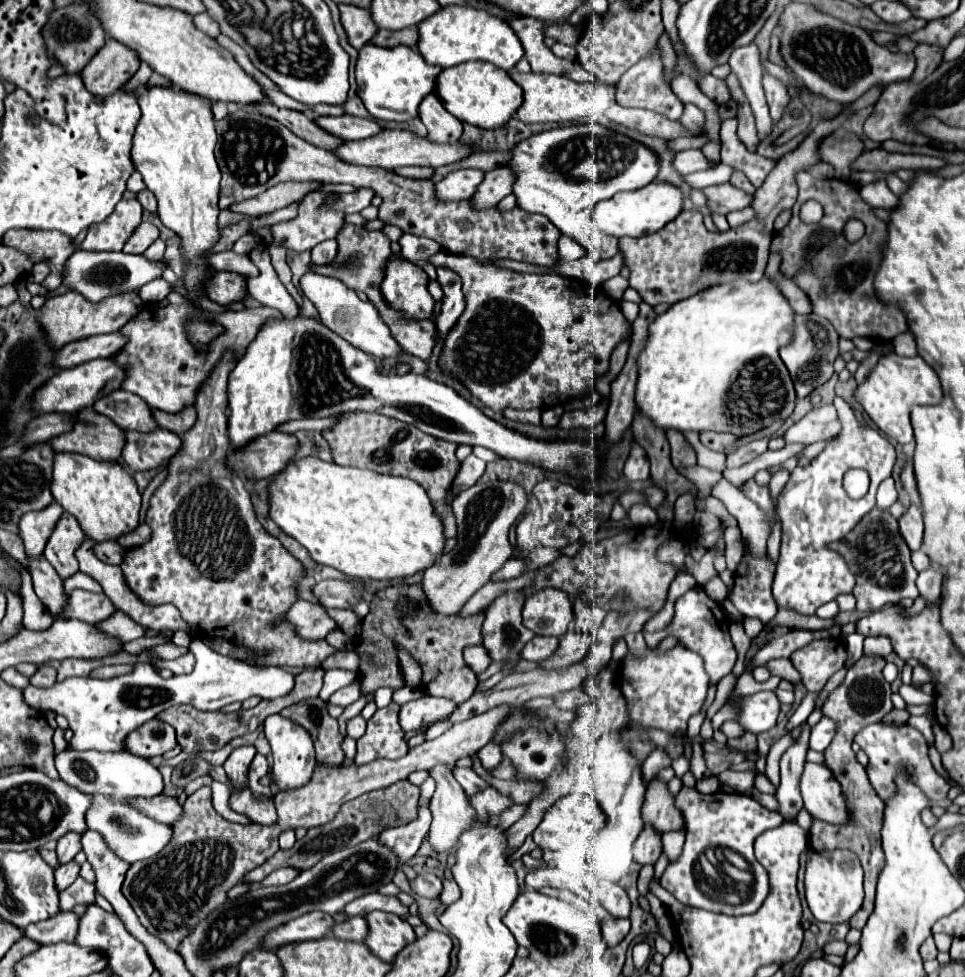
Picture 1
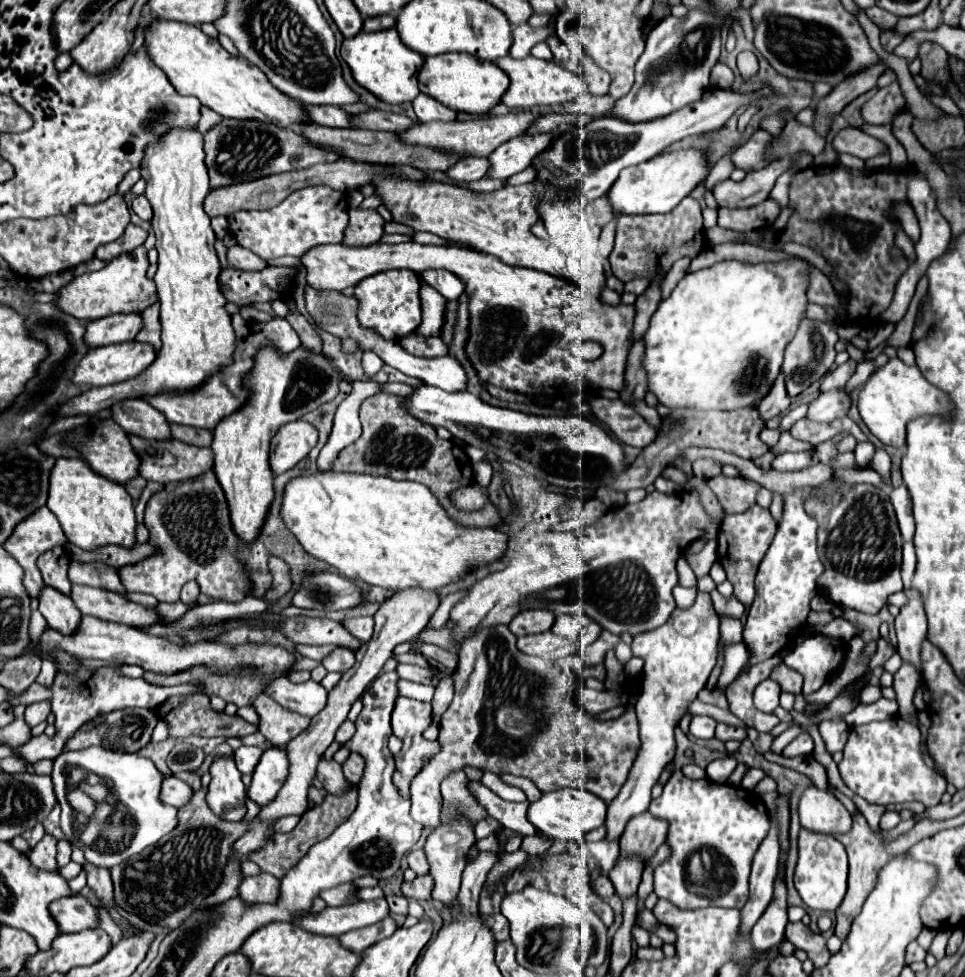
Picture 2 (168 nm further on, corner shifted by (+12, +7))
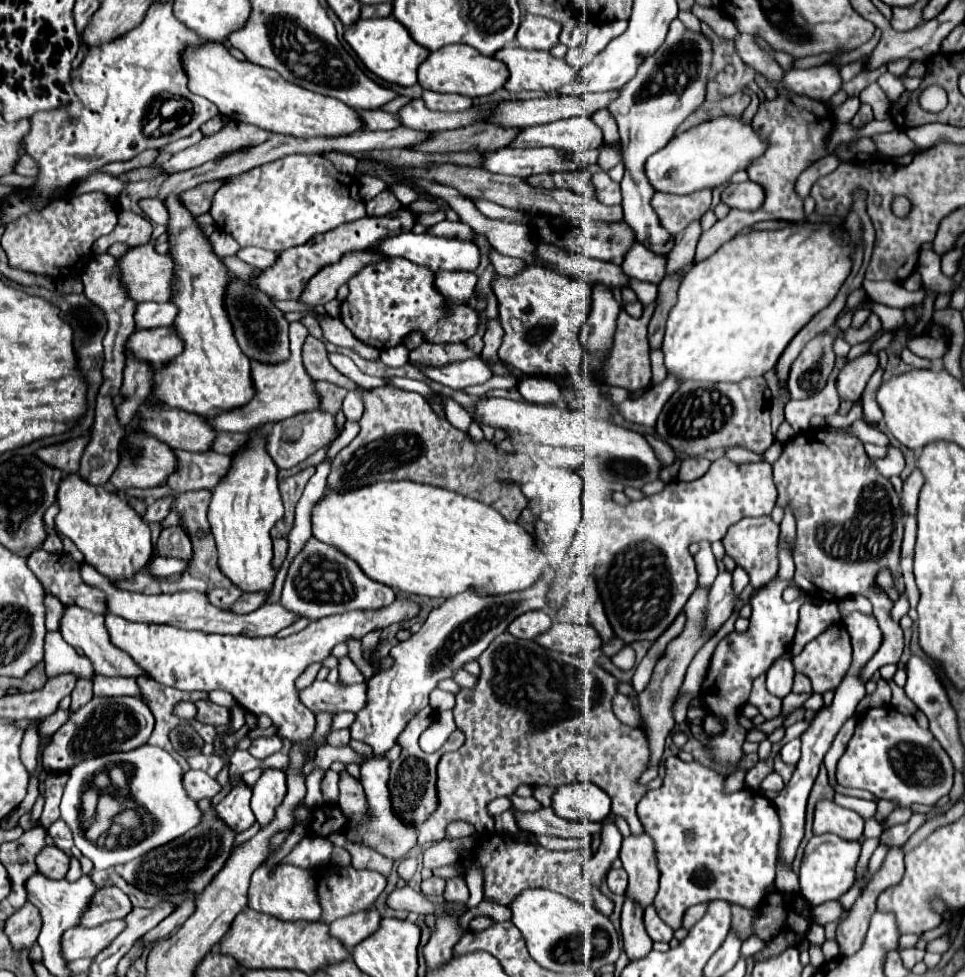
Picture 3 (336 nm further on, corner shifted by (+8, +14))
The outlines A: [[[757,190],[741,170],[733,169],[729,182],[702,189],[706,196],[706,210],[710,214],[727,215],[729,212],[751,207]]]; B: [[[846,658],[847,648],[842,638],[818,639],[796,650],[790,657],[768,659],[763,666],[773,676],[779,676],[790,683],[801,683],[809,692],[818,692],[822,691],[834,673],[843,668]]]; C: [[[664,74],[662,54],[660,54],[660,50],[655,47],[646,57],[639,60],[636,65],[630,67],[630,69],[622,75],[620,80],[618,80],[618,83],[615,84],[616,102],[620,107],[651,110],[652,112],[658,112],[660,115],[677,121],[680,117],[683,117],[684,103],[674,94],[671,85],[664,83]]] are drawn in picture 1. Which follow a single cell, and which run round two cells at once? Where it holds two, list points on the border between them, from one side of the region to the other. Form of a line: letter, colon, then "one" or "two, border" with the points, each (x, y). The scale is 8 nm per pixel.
A: two, border (728, 183), (740, 189), (752, 195)
B: two, border (789, 657), (791, 664), (800, 674), (801, 682)
C: one

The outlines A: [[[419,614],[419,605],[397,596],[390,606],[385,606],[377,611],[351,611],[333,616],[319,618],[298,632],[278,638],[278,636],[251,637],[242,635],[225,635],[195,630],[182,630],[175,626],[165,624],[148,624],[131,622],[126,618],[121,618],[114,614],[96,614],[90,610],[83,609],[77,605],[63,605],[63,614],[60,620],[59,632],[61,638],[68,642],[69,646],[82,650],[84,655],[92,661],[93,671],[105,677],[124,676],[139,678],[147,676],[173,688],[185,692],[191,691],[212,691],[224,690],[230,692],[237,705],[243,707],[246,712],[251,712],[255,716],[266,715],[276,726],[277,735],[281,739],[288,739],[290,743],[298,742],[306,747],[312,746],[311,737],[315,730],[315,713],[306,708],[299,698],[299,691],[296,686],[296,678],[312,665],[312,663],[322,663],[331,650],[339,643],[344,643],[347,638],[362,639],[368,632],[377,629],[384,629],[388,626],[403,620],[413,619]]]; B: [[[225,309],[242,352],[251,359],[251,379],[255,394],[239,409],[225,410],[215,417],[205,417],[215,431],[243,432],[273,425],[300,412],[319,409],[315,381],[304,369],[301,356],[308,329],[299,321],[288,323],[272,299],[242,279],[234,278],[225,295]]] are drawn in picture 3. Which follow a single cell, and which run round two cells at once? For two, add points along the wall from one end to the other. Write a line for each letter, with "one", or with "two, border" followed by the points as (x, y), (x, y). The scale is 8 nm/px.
A: two, border (105, 615), (103, 624), (111, 643), (115, 647), (122, 649), (146, 672), (146, 675)
B: two, border (289, 324), (287, 357), (277, 362), (259, 361), (253, 357), (250, 358)

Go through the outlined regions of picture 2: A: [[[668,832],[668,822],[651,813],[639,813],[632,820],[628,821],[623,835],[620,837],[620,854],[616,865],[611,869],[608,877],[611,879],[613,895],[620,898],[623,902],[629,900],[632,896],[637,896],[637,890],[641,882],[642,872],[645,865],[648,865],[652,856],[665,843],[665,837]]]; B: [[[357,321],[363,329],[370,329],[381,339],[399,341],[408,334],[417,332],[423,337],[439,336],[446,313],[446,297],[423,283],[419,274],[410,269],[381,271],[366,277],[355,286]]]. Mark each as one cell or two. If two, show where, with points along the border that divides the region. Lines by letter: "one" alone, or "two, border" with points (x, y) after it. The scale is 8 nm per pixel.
A: two, border (619, 858), (636, 856), (644, 865)
B: two, border (422, 281), (418, 289), (422, 316), (416, 328), (417, 331)

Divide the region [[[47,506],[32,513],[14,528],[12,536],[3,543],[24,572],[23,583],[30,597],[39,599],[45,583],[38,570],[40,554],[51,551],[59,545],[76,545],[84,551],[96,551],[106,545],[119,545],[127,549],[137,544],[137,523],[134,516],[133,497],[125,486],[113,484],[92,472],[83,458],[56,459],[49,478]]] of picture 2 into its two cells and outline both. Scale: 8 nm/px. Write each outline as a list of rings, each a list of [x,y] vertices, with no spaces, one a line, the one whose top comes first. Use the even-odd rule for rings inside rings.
[[[83,458],[56,459],[49,478],[47,506],[61,525],[67,542],[84,551],[96,551],[106,545],[127,549],[137,544],[137,523],[133,497],[125,486],[113,484],[92,472]]]
[[[48,506],[38,509],[38,511],[32,513],[30,518],[21,521],[14,528],[12,536],[3,543],[4,549],[18,561],[20,568],[22,568],[24,572],[23,583],[30,597],[39,599],[40,593],[45,586],[42,574],[40,574],[37,566],[37,560],[40,554],[51,551],[59,545],[66,545],[67,543],[67,539],[61,530],[61,525],[57,521],[56,516],[54,516],[54,513],[48,509]]]

